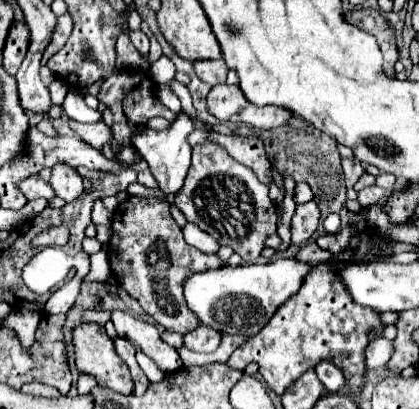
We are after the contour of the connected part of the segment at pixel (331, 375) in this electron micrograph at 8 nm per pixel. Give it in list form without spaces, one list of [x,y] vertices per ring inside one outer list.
[[[327,360],[319,362],[319,366],[315,366],[315,372],[317,372],[317,376],[323,382],[327,392],[337,392],[345,384],[343,372],[339,370],[339,366],[335,366],[335,364],[327,362]]]

